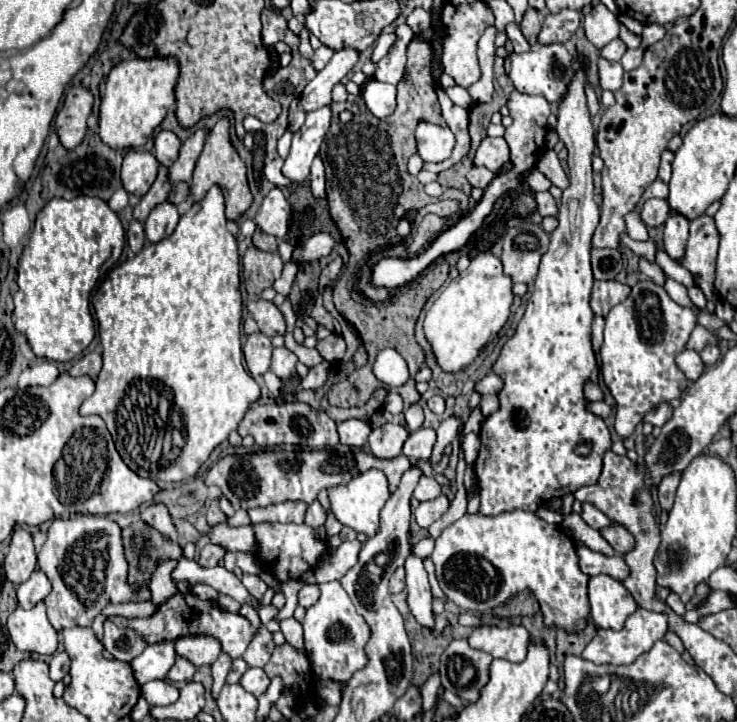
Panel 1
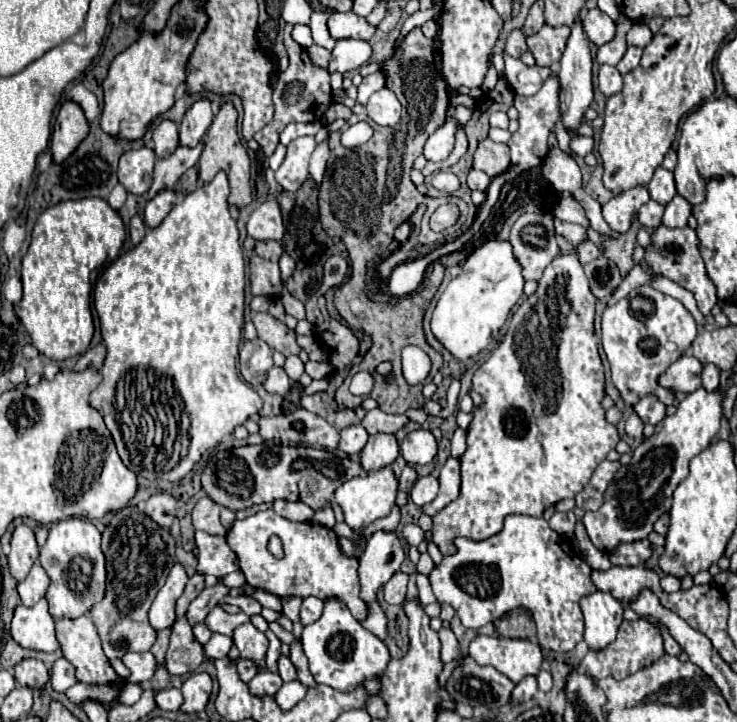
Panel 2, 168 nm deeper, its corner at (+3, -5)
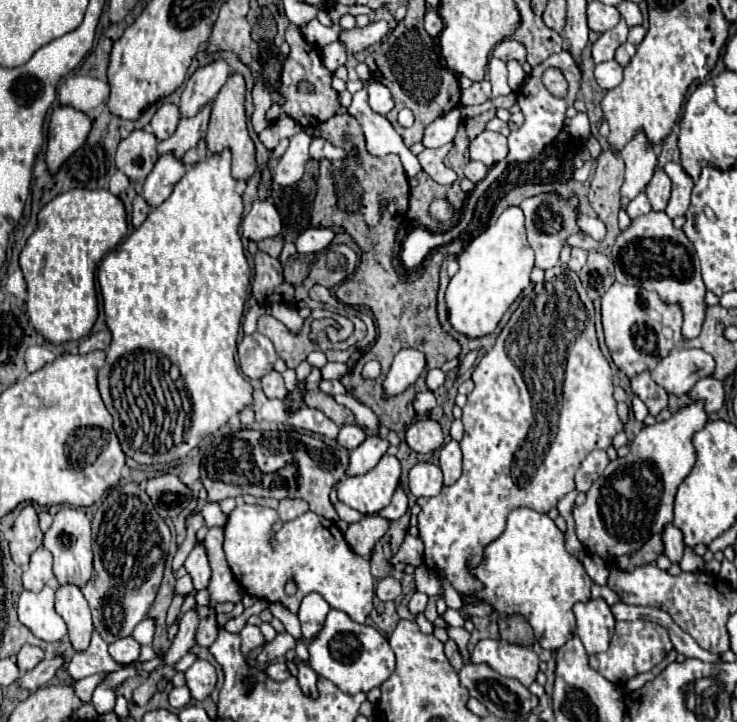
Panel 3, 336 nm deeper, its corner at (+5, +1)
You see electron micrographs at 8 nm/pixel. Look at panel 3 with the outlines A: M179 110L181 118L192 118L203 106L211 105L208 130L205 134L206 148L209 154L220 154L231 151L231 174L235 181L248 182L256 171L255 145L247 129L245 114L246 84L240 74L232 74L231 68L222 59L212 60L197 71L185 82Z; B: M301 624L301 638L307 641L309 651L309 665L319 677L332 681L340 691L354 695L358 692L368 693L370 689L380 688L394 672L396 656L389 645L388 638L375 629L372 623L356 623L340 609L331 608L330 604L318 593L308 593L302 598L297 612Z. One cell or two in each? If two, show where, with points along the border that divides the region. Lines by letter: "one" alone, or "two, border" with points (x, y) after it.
A: two, border (231, 73), (214, 97), (212, 104)
B: two, border (331, 608), (323, 620), (321, 629), (309, 641), (309, 644)

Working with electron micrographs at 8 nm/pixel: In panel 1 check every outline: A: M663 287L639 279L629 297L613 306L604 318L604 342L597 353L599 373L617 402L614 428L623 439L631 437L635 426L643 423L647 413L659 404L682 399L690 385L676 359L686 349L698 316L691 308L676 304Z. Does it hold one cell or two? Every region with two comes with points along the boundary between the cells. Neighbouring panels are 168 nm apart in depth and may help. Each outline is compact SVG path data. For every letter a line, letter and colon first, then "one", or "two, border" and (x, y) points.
A: one

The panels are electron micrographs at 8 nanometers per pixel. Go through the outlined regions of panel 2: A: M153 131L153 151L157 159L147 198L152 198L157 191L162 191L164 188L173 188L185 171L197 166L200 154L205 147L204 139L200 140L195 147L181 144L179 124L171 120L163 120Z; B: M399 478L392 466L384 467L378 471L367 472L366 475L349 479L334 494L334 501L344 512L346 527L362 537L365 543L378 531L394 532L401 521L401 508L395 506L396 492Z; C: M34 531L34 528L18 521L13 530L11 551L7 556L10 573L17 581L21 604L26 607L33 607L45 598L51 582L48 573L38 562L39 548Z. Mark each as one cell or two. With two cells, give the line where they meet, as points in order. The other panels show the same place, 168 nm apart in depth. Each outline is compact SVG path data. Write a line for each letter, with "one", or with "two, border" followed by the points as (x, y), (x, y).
A: two, border (181, 144), (169, 155), (157, 158)
B: two, border (395, 506), (386, 516), (377, 518), (362, 528), (357, 534)
C: two, border (37, 561), (29, 568), (25, 577), (17, 582)

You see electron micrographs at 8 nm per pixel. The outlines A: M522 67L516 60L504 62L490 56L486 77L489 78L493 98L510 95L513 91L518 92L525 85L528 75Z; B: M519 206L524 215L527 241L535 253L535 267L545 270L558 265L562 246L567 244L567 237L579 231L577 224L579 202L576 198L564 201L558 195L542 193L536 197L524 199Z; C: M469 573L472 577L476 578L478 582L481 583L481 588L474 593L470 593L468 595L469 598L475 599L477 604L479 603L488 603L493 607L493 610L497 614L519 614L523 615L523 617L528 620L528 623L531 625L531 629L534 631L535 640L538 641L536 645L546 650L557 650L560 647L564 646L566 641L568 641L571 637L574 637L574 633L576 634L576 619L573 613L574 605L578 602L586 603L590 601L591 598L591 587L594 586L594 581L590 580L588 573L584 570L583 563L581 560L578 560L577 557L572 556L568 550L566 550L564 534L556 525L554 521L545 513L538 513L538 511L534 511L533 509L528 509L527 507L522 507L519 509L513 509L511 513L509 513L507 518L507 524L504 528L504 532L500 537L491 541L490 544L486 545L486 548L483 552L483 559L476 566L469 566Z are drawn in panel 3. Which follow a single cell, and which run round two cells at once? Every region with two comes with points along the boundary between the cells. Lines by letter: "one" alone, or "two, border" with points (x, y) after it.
A: two, border (507, 62), (507, 84), (512, 91)
B: one
C: one

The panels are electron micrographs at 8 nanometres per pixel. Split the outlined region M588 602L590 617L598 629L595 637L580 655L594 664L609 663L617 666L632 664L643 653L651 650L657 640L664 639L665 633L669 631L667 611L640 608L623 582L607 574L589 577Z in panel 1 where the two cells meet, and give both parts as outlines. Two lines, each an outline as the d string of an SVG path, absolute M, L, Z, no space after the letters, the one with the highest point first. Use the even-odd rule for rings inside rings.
M607 574L589 577L588 602L595 627L616 631L640 608L623 582Z
M638 608L634 614L628 616L621 630L598 628L595 637L582 650L581 657L594 662L594 664L609 663L613 665L629 665L639 656L648 652L657 640L664 639L669 631L668 612Z

